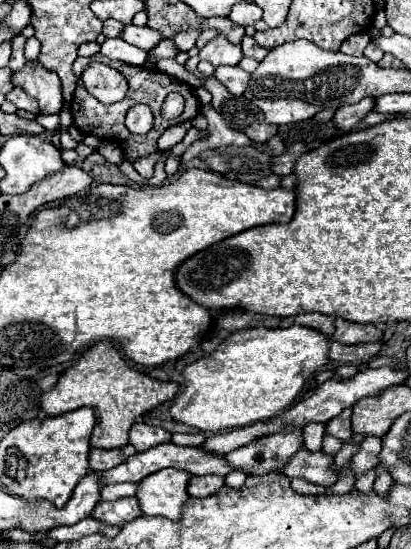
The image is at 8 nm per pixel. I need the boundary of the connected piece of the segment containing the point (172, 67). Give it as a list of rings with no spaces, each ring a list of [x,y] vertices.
[[[161,60],[161,62],[157,62],[157,68],[163,72],[169,72],[175,78],[181,78],[183,82],[189,82],[191,86],[199,86],[199,80],[193,74],[189,74],[187,70],[183,70],[183,66],[177,64],[175,60]]]

